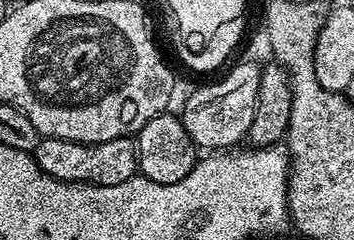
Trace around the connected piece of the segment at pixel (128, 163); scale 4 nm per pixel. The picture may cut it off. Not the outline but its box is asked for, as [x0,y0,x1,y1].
[33,137,139,187]

